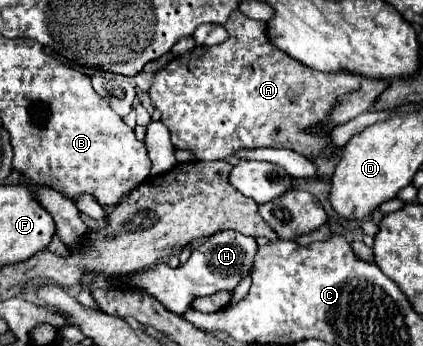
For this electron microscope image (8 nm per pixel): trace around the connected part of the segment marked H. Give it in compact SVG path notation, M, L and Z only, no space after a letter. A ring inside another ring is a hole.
M220 230L214 236L210 236L204 244L192 250L192 256L186 264L178 268L170 268L168 264L158 264L150 270L136 272L124 278L128 286L136 286L156 300L164 304L166 310L174 314L184 314L192 300L198 296L212 296L220 290L232 290L238 286L238 282L252 272L254 268L254 256L256 256L256 240L252 236L244 236L236 230Z

